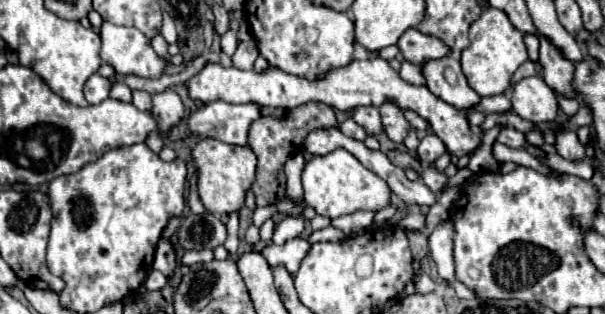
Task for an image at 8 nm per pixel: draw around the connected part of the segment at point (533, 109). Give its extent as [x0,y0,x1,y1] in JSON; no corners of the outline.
[512,75,558,123]

